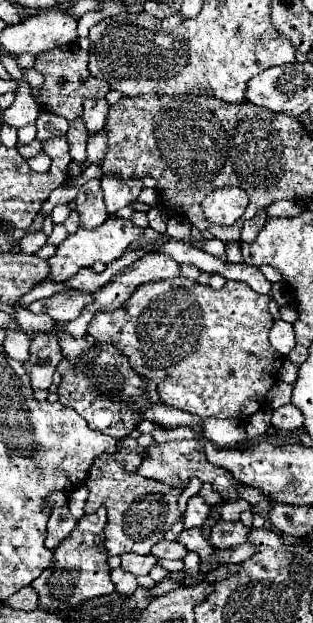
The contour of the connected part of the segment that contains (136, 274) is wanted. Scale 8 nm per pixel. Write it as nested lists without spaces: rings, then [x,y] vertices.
[[[148,253],[144,255],[142,259],[138,259],[136,263],[132,263],[130,267],[126,267],[122,273],[118,273],[116,277],[112,277],[102,289],[96,291],[96,297],[90,305],[86,305],[82,309],[82,315],[74,321],[68,321],[68,323],[58,323],[58,329],[72,335],[72,337],[86,337],[88,335],[88,325],[90,325],[90,319],[96,315],[96,313],[102,313],[102,311],[116,311],[118,307],[122,307],[122,303],[126,303],[126,299],[130,299],[130,295],[136,291],[138,285],[142,283],[150,283],[150,281],[158,281],[158,279],[172,279],[172,277],[178,277],[180,275],[180,269],[178,269],[178,263],[170,257],[170,255],[162,255],[162,253]]]

